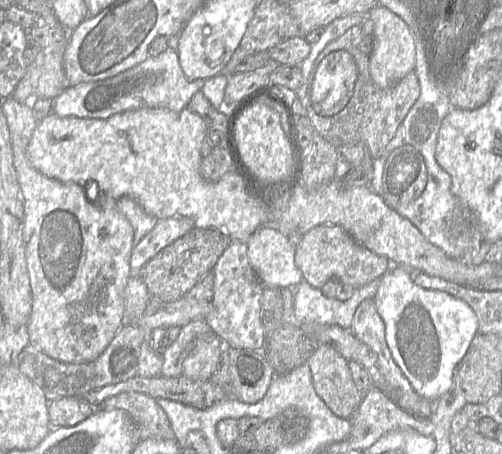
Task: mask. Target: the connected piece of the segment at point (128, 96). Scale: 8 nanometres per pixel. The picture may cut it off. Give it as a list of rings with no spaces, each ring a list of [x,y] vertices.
[[[168,47],[160,55],[148,57],[114,77],[66,88],[54,99],[52,113],[59,117],[106,119],[117,113],[144,107],[180,112],[202,90],[204,82],[205,79],[189,81],[180,66],[177,52]]]

